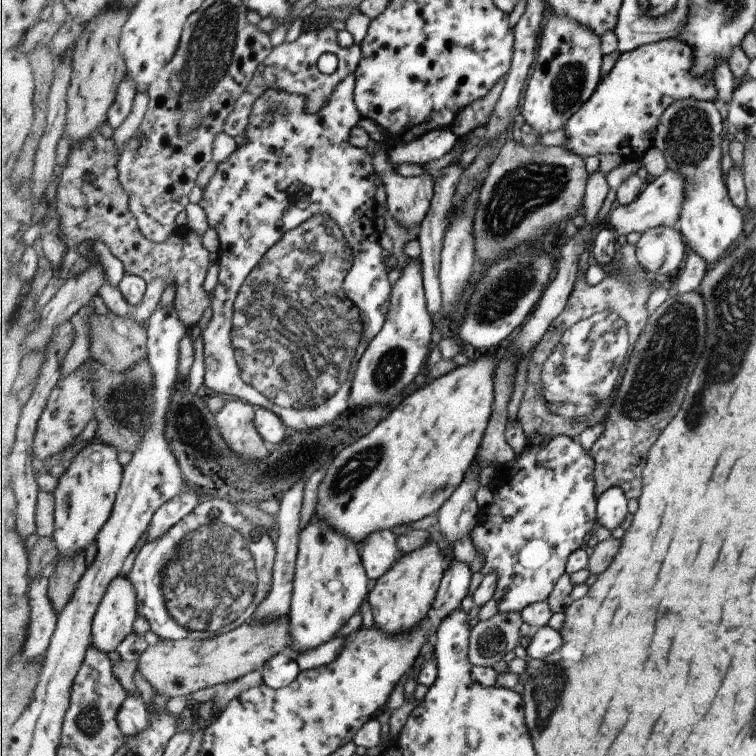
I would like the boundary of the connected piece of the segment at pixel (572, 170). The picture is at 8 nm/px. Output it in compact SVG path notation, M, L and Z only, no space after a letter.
M517 139L505 142L499 156L495 157L488 172L483 178L474 222L474 235L478 259L493 264L517 248L549 232L549 228L569 216L578 214L583 206L589 175L585 158L573 152L567 145L556 147L537 143L534 146L524 145Z

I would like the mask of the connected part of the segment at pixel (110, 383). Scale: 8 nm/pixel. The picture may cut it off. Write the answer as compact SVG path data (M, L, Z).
M92 356L86 360L82 368L92 375L95 393L94 418L98 423L95 437L114 446L119 452L136 452L142 445L142 440L150 431L153 406L156 404L154 391L154 374L150 360L143 359L130 369L115 372Z

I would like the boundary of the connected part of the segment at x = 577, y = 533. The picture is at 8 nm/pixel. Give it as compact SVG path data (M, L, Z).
M535 435L528 438L527 446L523 449L518 459L513 463L512 471L505 480L499 481L493 492L493 501L487 504L486 507L481 508L479 514L479 524L474 528L474 531L470 534L472 541L475 543L478 555L483 556L484 565L481 567L481 572L491 574L493 570L496 570L498 576L498 585L494 599L497 601L500 612L521 612L524 608L530 606L530 604L538 603L539 601L546 601L549 598L549 594L553 592L555 584L560 581L563 575L566 574L566 566L570 556L578 551L581 547L587 545L587 534L592 534L596 528L595 520L598 520L598 499L596 495L596 489L598 488L598 482L594 477L596 471L595 457L588 451L579 441L579 439L571 438L567 435L559 435L551 438L545 435Z

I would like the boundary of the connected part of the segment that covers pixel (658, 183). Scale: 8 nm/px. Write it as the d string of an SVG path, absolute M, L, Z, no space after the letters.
M667 169L661 176L650 179L644 191L628 205L616 204L609 213L609 224L613 227L617 234L631 234L631 232L639 232L644 234L650 228L657 228L665 225L675 227L678 231L680 212L685 198L686 178L683 173Z

